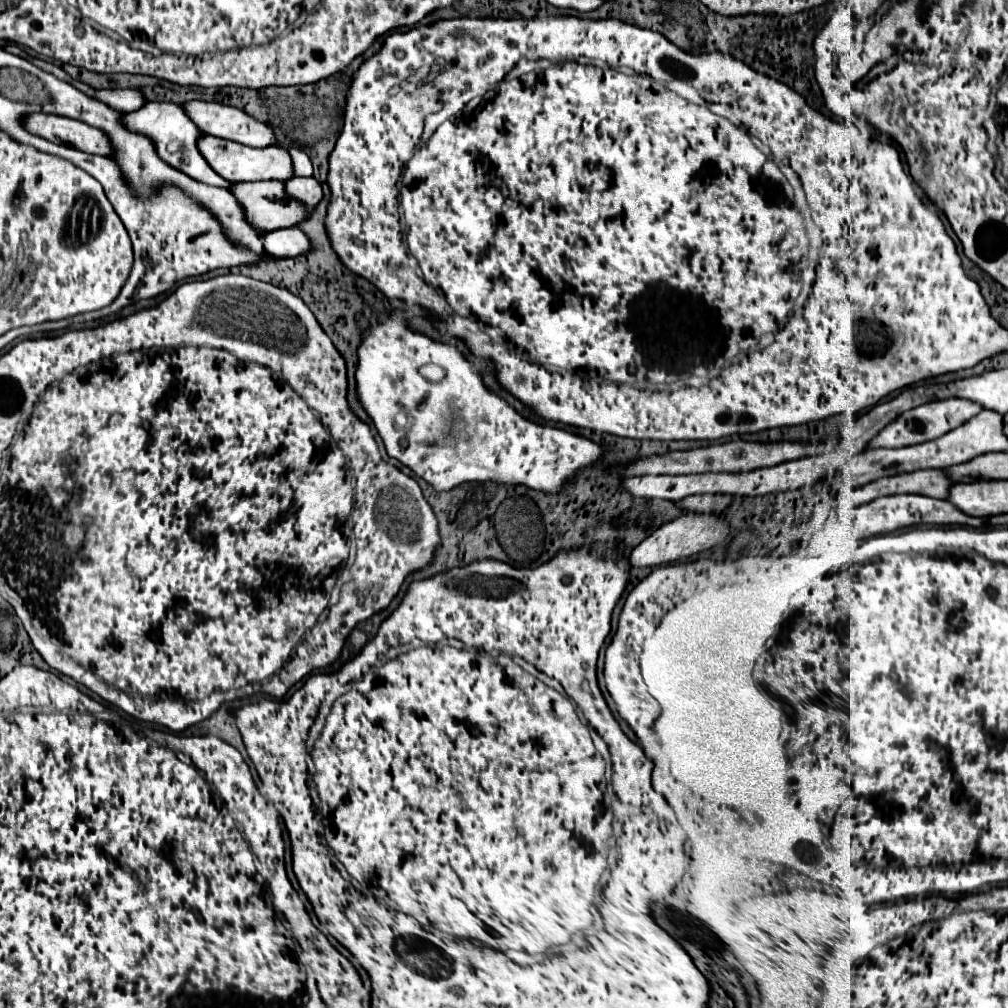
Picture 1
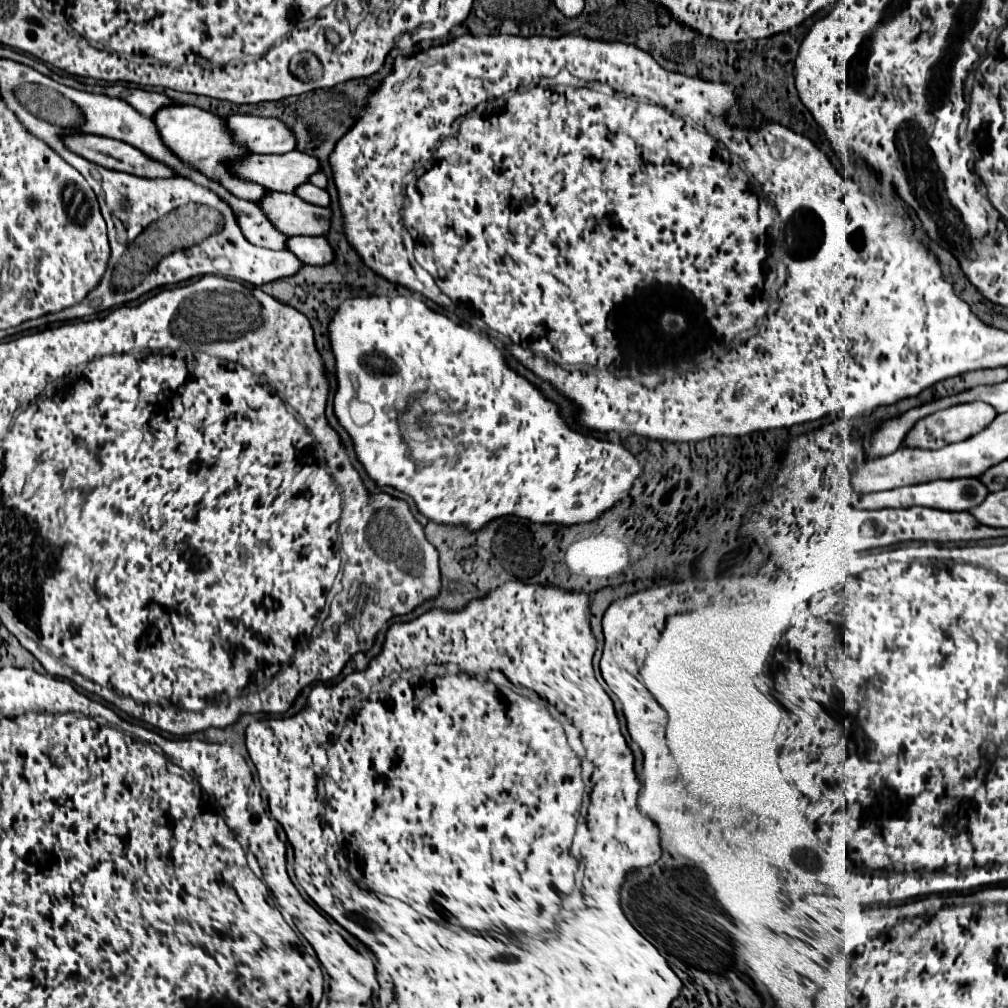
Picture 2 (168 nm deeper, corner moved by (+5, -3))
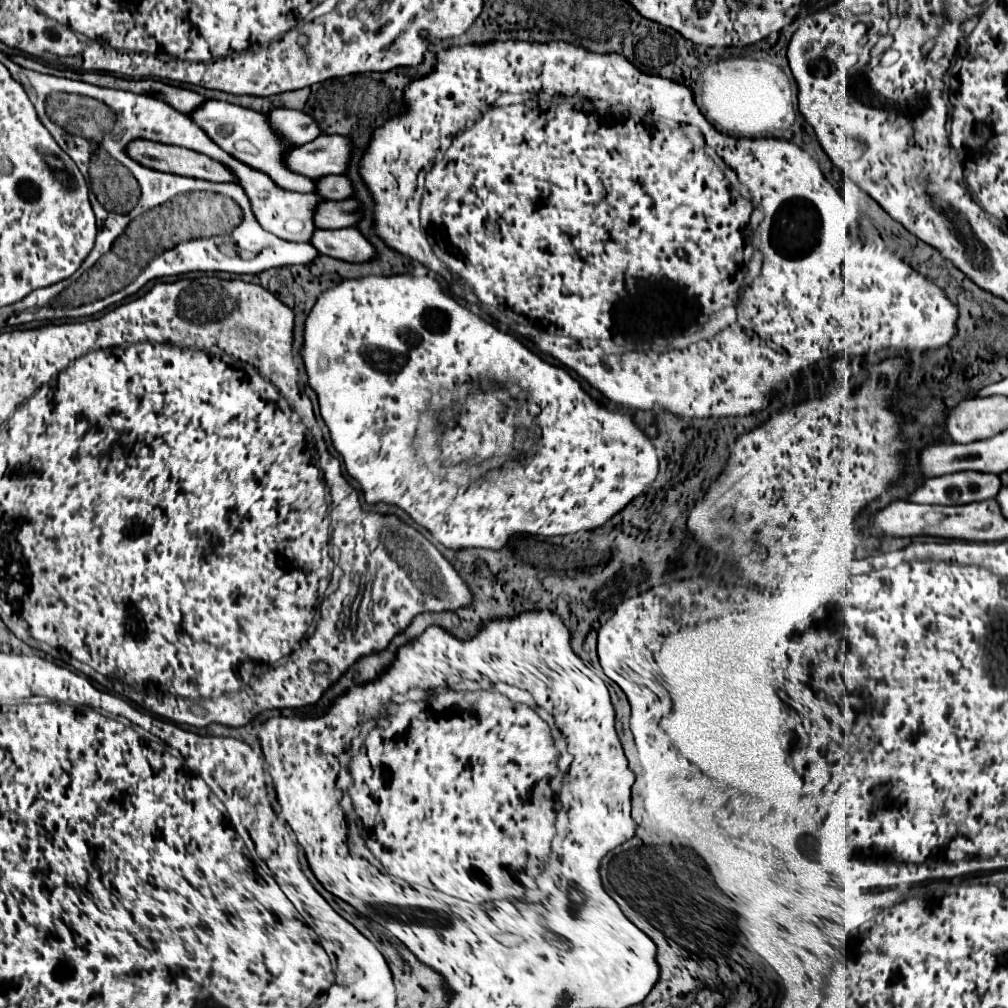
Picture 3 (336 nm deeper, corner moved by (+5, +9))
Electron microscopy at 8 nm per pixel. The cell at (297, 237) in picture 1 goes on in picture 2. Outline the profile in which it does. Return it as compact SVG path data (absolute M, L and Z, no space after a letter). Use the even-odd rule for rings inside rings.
M288 237L286 249L306 265L326 265L334 259L334 251L324 237Z

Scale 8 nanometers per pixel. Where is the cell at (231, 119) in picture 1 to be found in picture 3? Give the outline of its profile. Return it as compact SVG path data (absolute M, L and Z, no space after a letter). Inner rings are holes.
M274 109L270 117L272 117L272 125L276 125L276 129L284 133L284 137L292 137L296 145L304 145L308 141L314 141L318 135L322 135L318 121L304 111Z

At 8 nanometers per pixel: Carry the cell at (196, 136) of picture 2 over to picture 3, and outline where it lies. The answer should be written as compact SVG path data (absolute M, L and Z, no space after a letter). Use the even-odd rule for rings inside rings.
M206 101L196 115L190 115L196 125L200 125L210 139L216 141L226 153L236 157L238 161L244 161L246 165L252 165L254 169L264 169L264 173L270 173L270 177L278 183L284 185L284 189L292 189L298 193L312 193L316 191L316 181L310 177L304 177L292 169L288 169L284 157L294 149L294 143L282 137L278 131L268 121L268 115L258 113L254 109L246 109L240 105L224 103L224 101Z

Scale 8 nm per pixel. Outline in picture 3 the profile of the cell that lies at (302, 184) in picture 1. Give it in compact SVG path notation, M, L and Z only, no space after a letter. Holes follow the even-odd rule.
M332 175L332 177L322 177L320 179L320 189L316 189L324 199L332 201L342 201L350 199L354 195L354 187L346 175Z

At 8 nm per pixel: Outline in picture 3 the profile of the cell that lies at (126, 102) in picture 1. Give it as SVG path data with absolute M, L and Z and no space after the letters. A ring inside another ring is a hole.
M76 73L76 79L88 81L92 85L132 91L132 93L140 93L140 95L152 95L152 97L172 105L176 111L188 113L188 115L194 113L198 107L202 107L202 103L206 101L196 91L190 91L190 89L184 89L184 87L176 87L176 85L168 85L168 83L154 81L154 79L128 81L128 79L120 79L120 77L112 77L112 75L96 75L96 73L82 73L82 75Z

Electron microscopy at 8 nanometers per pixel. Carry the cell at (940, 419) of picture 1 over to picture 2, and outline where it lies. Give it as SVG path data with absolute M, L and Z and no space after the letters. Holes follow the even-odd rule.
M982 401L952 405L948 409L942 409L918 419L916 425L904 437L904 443L908 447L918 447L918 449L940 449L952 441L962 441L964 437L972 437L972 433L978 433L980 429L984 429L984 425L992 421L992 417L996 417L996 411L992 409L992 405L982 403Z

